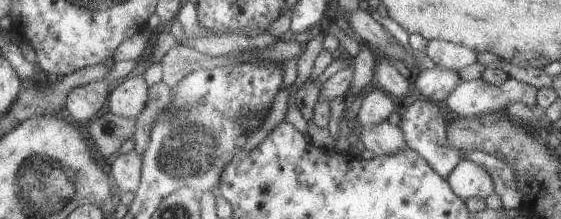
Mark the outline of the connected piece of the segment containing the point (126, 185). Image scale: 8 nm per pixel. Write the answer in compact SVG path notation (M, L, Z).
M134 150L120 153L109 167L119 191L134 193L140 181L141 156Z

